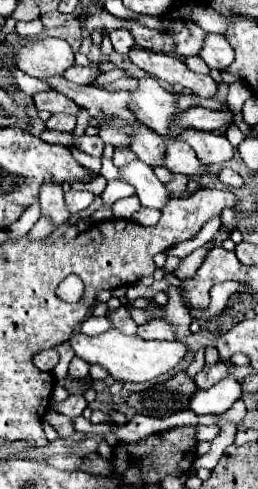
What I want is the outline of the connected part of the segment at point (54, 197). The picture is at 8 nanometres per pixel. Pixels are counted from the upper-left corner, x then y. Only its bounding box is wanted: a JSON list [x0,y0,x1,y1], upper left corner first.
[40,183,70,225]

